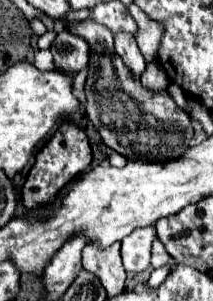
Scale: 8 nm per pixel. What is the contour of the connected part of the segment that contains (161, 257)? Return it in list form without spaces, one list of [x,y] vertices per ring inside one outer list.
[[[157,239],[157,241],[153,241],[153,251],[151,251],[151,265],[153,265],[155,269],[159,269],[159,267],[167,265],[169,261],[171,261],[171,257],[169,257],[167,249],[161,245],[161,241],[159,241],[159,239]]]

